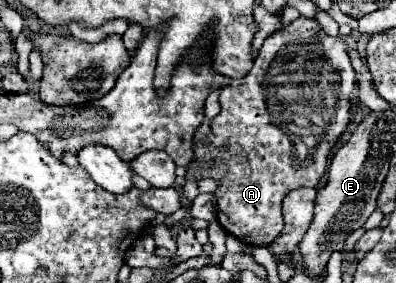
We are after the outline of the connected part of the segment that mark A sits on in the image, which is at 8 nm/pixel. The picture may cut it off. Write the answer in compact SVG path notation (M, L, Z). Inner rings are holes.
M298 16L292 24L288 24L284 30L278 30L274 32L272 36L268 36L254 60L254 66L252 70L240 78L240 80L232 80L226 88L222 88L220 92L220 114L216 118L212 118L212 132L210 136L206 136L200 144L194 144L194 160L196 164L200 166L200 172L196 174L196 178L216 178L220 180L220 186L216 190L216 196L218 196L218 214L216 214L216 220L222 224L222 228L230 234L234 234L238 240L242 240L244 244L250 244L250 246L268 246L270 242L274 242L274 238L282 232L284 228L284 220L282 220L282 198L300 188L300 186L310 186L310 188L316 188L320 178L326 174L326 168L328 168L328 158L330 158L330 152L338 146L338 140L340 136L348 130L350 126L350 116L352 116L352 96L354 96L354 90L358 88L358 82L356 82L356 72L352 68L352 62L350 62L350 56L348 56L348 42L346 42L348 36L328 36L320 24L312 18L306 18L306 16ZM294 114L304 114L312 124L310 126L298 126L294 122Z

